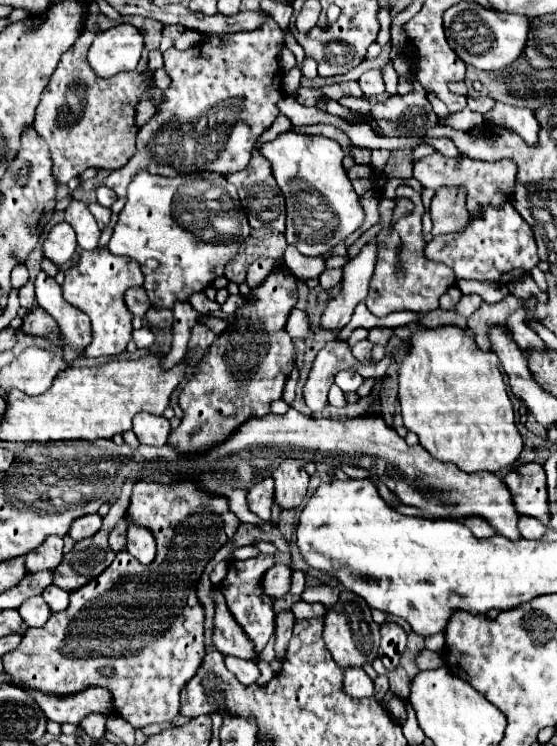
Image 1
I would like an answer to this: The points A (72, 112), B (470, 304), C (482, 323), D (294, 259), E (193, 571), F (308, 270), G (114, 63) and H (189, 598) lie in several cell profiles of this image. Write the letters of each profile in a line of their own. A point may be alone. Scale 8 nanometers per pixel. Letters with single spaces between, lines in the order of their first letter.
A
B
C
D F
E H
G

